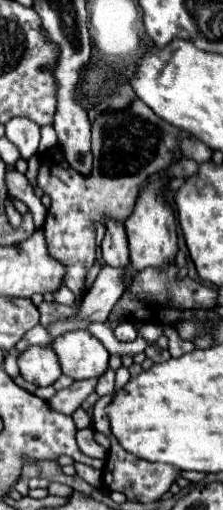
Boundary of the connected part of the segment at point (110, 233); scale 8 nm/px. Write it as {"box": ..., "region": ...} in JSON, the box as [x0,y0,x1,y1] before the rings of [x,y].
{"box":[100,221,128,267],"region":[[[108,221],[106,223],[106,237],[100,245],[102,249],[102,259],[110,267],[128,267],[128,241],[126,241],[126,231],[124,225],[118,221]]]}

